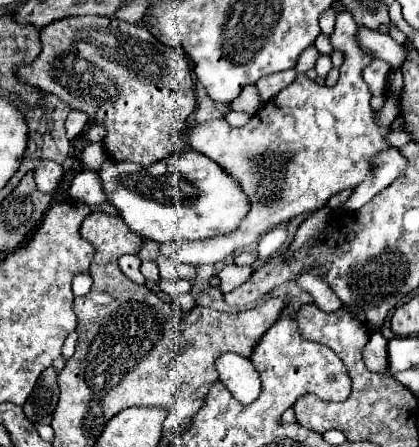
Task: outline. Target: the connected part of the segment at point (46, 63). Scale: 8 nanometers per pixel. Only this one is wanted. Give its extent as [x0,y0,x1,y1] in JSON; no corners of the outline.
[18,17,196,165]

